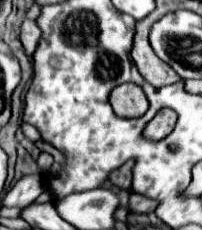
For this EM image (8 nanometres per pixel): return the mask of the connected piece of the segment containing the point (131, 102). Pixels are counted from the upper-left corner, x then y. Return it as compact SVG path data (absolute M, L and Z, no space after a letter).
M132 83L118 85L110 93L110 103L120 117L140 117L148 109L148 99L144 91Z

